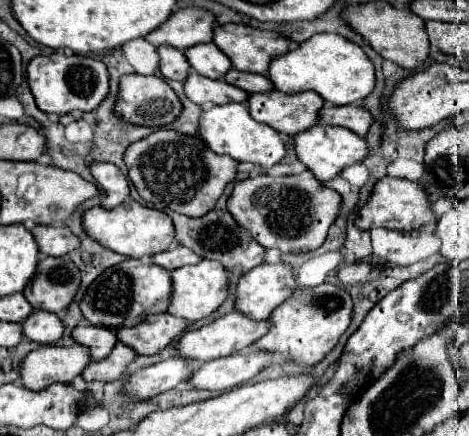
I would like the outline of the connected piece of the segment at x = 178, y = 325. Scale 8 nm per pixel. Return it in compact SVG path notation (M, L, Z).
M161 313L147 317L135 327L123 327L117 331L117 339L131 345L139 355L155 355L163 351L177 335L187 331L189 321L173 317L171 313Z

